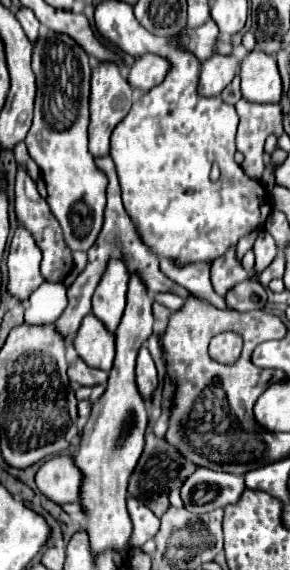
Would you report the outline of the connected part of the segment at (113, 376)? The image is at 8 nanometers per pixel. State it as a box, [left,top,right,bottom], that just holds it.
[74,276,154,552]

